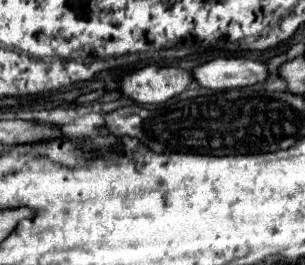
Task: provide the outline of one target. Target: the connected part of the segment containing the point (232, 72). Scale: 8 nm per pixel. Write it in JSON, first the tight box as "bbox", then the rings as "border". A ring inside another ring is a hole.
{"bbox":[194,56,268,90],"border":[[[220,56],[194,68],[194,78],[210,90],[234,90],[260,84],[268,78],[268,66],[260,60]]]}

